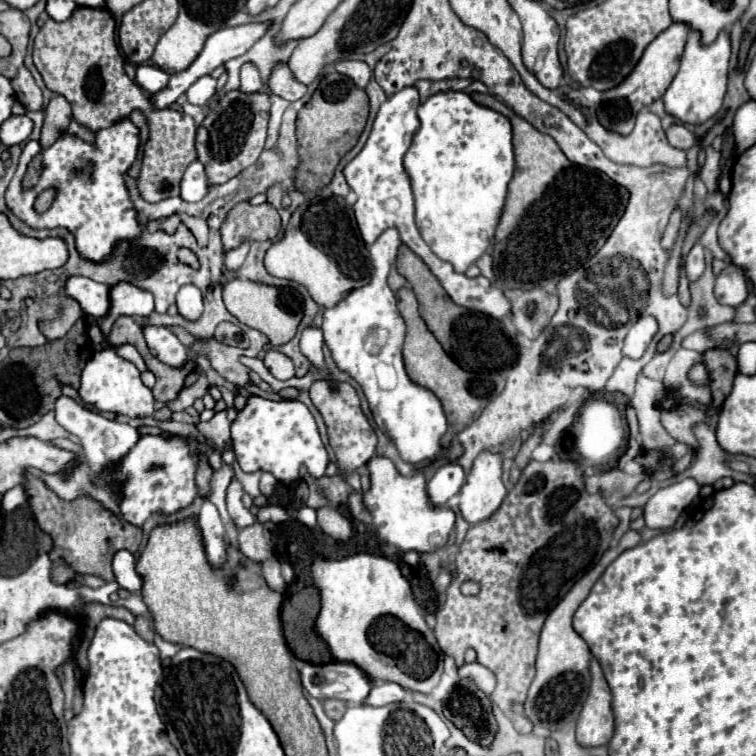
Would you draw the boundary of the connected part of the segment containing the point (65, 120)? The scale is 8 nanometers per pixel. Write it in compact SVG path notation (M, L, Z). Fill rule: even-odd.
M57 94L55 98L51 98L51 102L45 108L45 124L39 144L43 148L55 144L55 140L59 140L59 136L67 132L69 122L71 122L71 104L65 100L65 96Z

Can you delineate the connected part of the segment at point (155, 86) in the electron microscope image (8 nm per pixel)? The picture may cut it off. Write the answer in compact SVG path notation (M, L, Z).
M141 64L137 68L137 80L141 84L141 88L149 94L155 94L159 90L163 90L169 82L169 74L161 68L155 68L155 66L149 66L149 64Z

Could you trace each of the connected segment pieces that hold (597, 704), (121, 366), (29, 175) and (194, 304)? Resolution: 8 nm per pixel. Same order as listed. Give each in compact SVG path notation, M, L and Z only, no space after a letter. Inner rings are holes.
M595 658L591 660L589 668L591 668L591 690L577 722L577 740L579 744L585 746L599 746L609 742L615 728L611 712L611 690Z
M103 350L97 352L91 362L87 362L83 376L81 376L81 388L79 396L83 402L91 404L99 412L111 412L111 414L125 414L129 418L145 418L153 416L155 400L151 390L141 382L141 372L127 360L119 358L115 350Z
M36 155L28 166L26 174L23 179L23 187L29 189L39 181L40 172L42 169L42 155Z
M185 284L177 292L177 308L179 314L183 314L187 320L197 320L203 312L203 296L199 288L195 288L193 284Z

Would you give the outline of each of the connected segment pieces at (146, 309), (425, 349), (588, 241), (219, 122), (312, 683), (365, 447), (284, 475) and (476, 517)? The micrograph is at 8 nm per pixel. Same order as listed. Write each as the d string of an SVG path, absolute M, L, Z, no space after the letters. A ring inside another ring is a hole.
M121 282L111 288L111 312L107 318L101 320L103 334L109 334L115 318L119 318L123 314L145 318L151 312L153 312L153 296L149 292L143 292L137 286Z
M409 286L399 288L397 292L397 304L399 304L399 312L407 324L407 338L405 338L405 346L403 346L403 360L405 360L405 370L409 374L409 378L425 388L429 388L431 392L437 394L437 398L441 400L447 420L449 420L449 434L457 434L461 432L465 426L469 426L483 410L481 400L471 396L467 390L467 382L469 376L463 368L459 368L449 356L447 352L441 348L441 344L437 342L437 338L429 332L427 324L423 322L423 318L419 316L417 310L417 298L413 294L413 290Z
M471 94L471 96L475 102L507 116L513 124L515 176L509 184L509 194L495 234L495 252L493 252L495 274L507 288L533 288L533 286L545 286L551 280L557 282L561 276L571 274L573 270L583 266L591 256L595 256L595 252L599 252L599 248L607 242L615 224L623 216L629 192L619 184L615 188L615 182L599 170L589 168L583 170L571 164L551 136L533 128L527 120L517 116L509 106L505 106L495 96L491 94Z
M227 92L197 128L197 158L205 166L211 184L223 184L247 166L255 164L263 152L269 120L269 96L265 92Z
M331 662L331 664L309 664L301 666L303 688L319 700L337 698L351 704L361 704L371 688L373 680L363 674L361 668L347 662Z
M319 380L319 382L313 382L309 394L311 394L311 400L313 400L315 408L321 412L321 416L325 420L329 446L335 452L339 474L351 474L351 472L367 466L367 462L375 456L377 436L375 436L371 424L367 422L365 414L361 412L361 402L359 402L359 396L357 396L355 388L347 382L331 386L331 382Z
M251 396L247 400L247 406L237 414L237 420L231 424L231 438L241 470L255 472L261 468L285 484L297 480L301 466L307 466L311 476L321 478L329 462L309 408L297 400L269 402L265 398ZM299 434L303 434L303 442L299 440Z
M481 452L459 492L459 510L469 524L487 520L503 502L507 488L501 480L503 454Z

